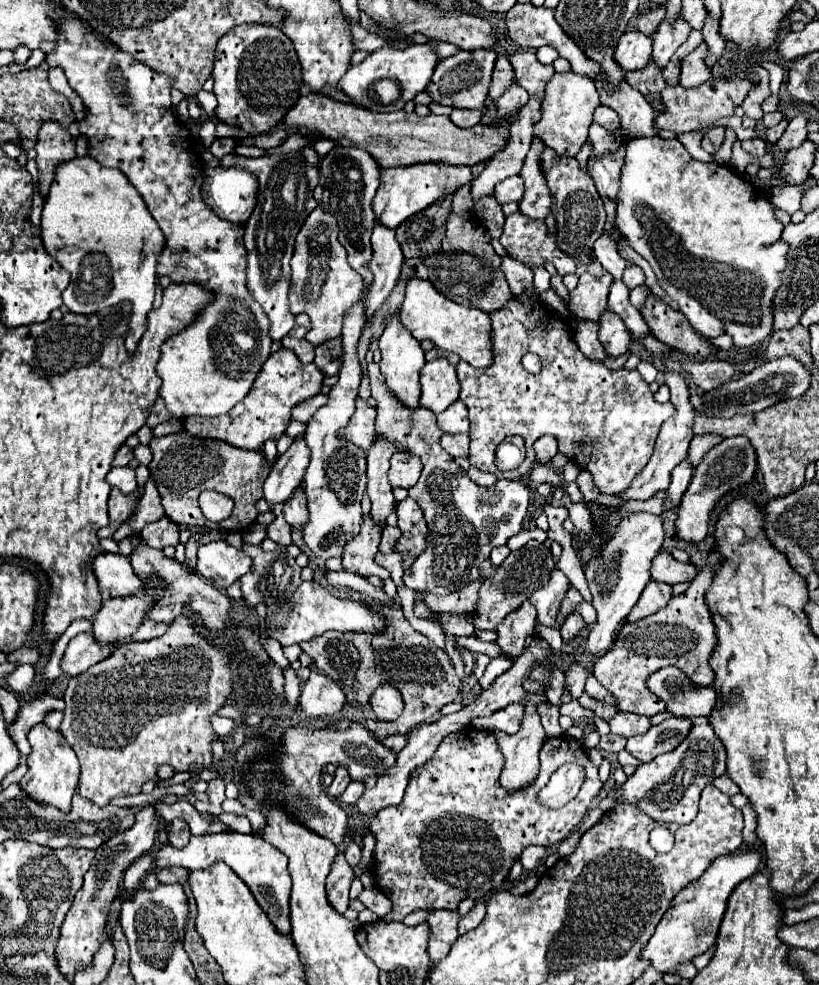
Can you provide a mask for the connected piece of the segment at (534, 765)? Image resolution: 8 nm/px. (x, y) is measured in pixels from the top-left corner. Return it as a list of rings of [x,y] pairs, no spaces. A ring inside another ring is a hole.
[[[529,693],[529,701],[525,703],[525,711],[527,711],[527,717],[525,717],[525,723],[521,727],[521,731],[517,735],[507,735],[503,731],[493,731],[495,739],[497,739],[497,745],[505,757],[505,767],[501,771],[501,777],[499,777],[499,783],[505,791],[521,791],[525,789],[527,785],[531,785],[537,775],[539,775],[539,751],[543,747],[543,743],[547,741],[547,735],[545,735],[545,729],[539,721],[539,715],[535,711],[535,705],[541,703],[543,699],[537,697],[537,695],[531,695]]]

